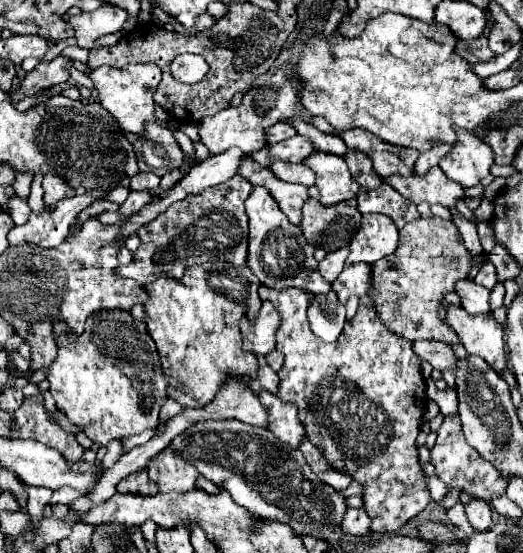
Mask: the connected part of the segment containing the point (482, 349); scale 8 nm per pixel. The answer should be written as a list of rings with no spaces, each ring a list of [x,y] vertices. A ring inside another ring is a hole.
[[[451,307],[447,323],[455,329],[469,355],[483,357],[499,373],[507,367],[505,327],[491,315],[469,315],[461,307]]]

